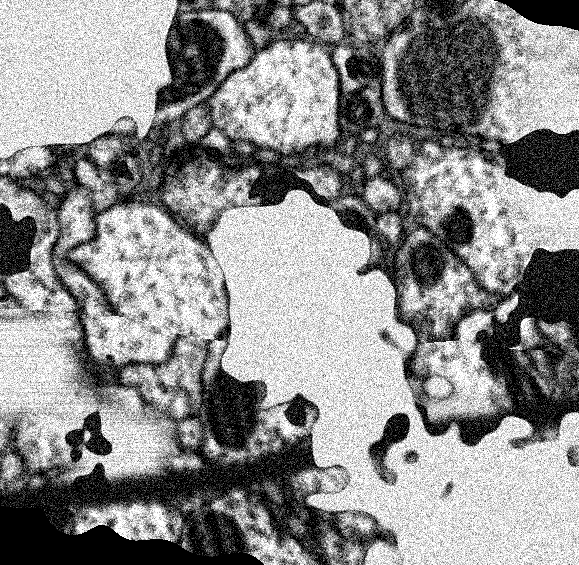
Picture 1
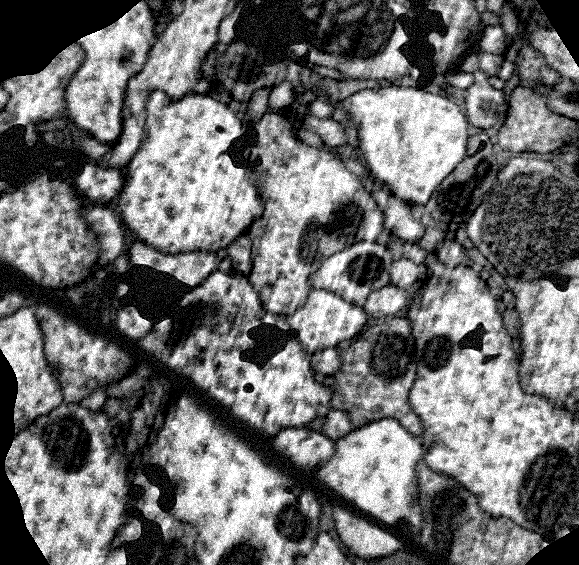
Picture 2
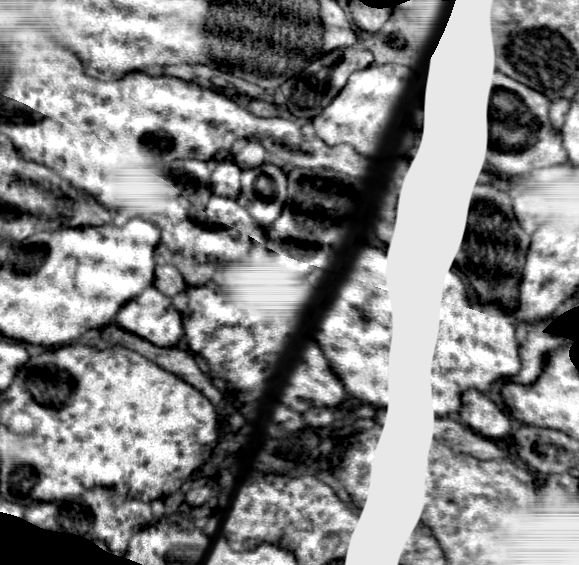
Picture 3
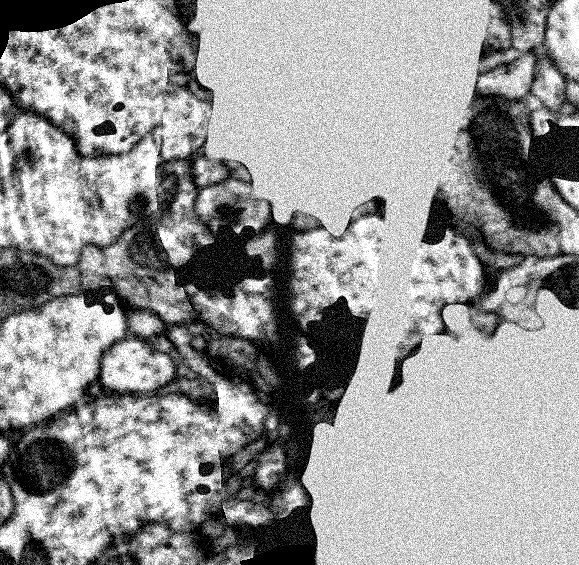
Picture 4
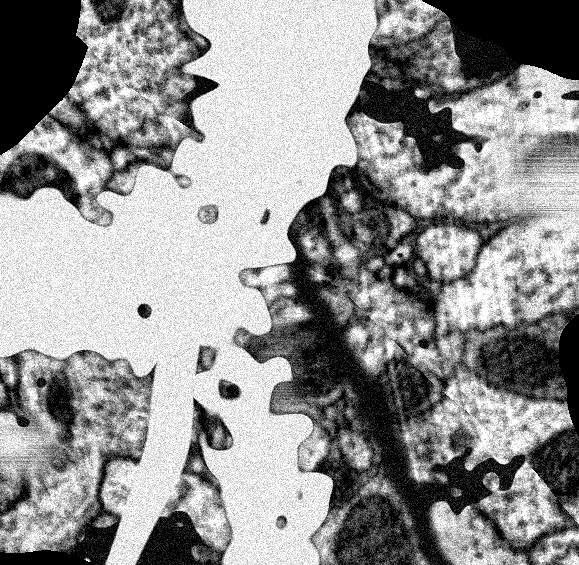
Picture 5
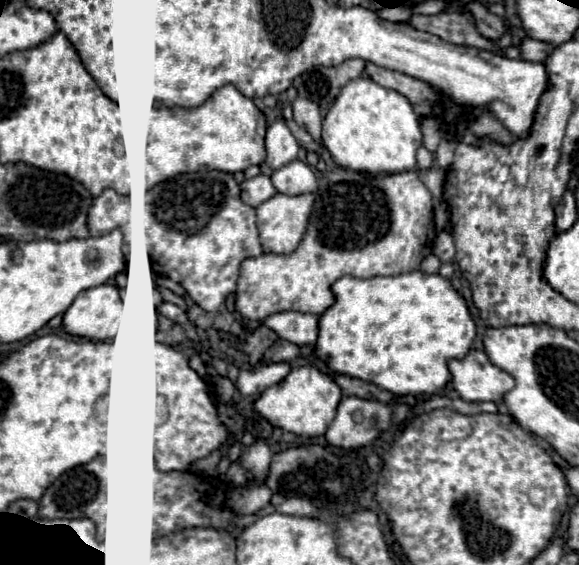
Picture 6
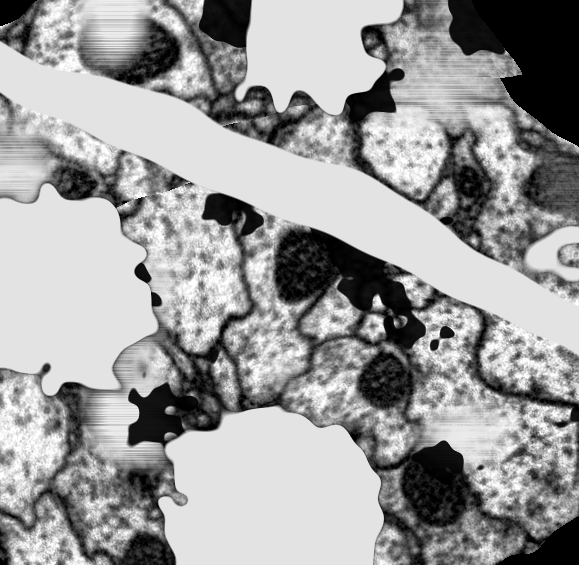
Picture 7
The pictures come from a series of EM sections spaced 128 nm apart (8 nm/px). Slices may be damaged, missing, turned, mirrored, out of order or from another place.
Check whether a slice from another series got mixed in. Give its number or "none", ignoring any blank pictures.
none

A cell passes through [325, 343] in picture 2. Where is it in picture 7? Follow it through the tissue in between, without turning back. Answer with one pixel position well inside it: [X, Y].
[334, 314]

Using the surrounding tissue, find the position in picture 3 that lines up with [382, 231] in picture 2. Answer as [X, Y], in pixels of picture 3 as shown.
[301, 166]

